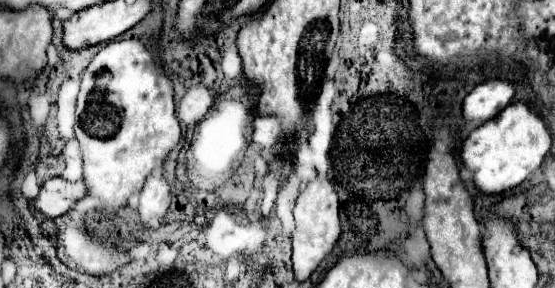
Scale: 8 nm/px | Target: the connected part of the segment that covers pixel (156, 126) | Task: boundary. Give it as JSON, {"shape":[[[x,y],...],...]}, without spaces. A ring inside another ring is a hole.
{"shape":[[[128,38],[128,40],[112,40],[108,42],[90,62],[90,66],[84,70],[80,94],[78,94],[78,108],[76,108],[76,126],[74,126],[76,138],[80,142],[82,158],[84,158],[84,182],[88,186],[88,194],[102,200],[104,216],[114,216],[120,208],[126,206],[132,192],[140,192],[140,218],[144,226],[156,226],[172,198],[170,182],[164,178],[162,170],[154,170],[154,166],[168,156],[168,152],[178,144],[180,140],[180,124],[174,114],[174,86],[166,78],[166,74],[158,68],[152,54],[144,46],[140,38]]]}

